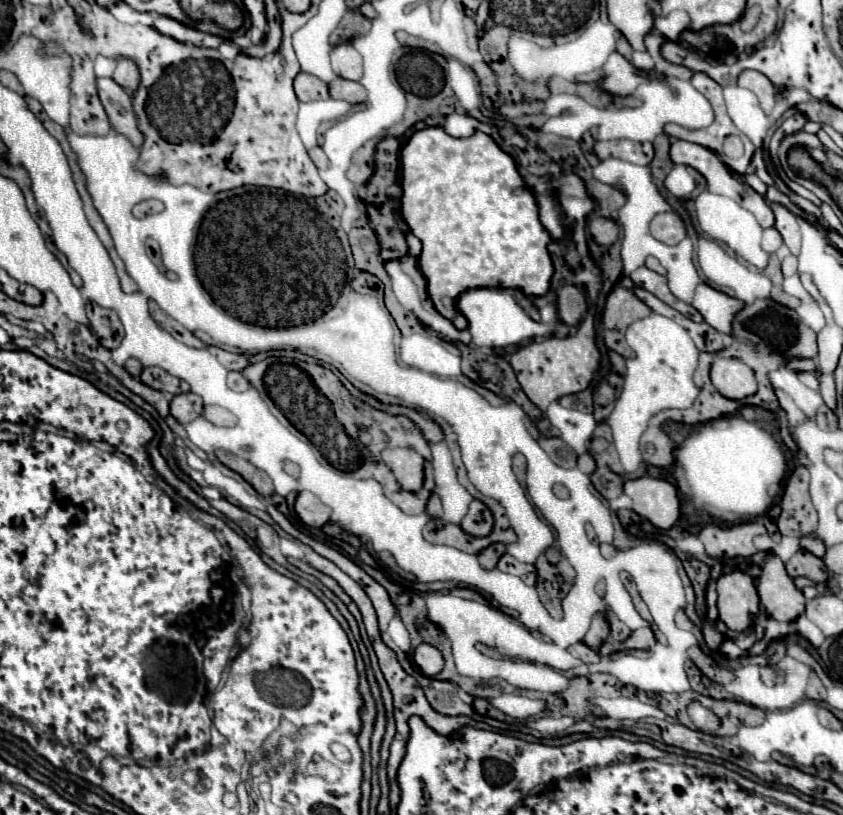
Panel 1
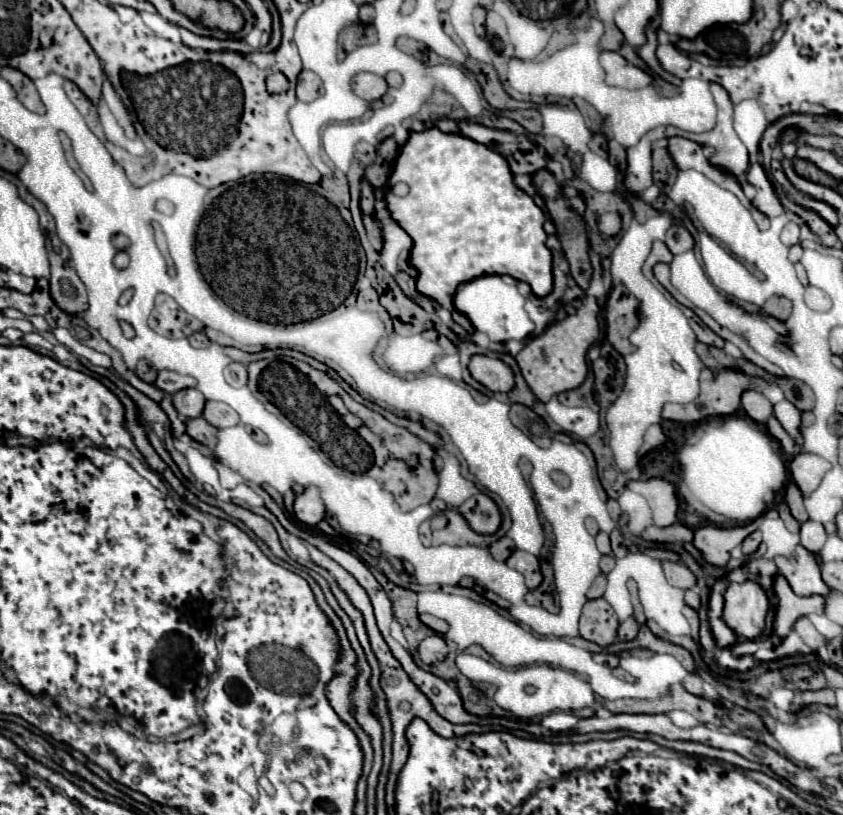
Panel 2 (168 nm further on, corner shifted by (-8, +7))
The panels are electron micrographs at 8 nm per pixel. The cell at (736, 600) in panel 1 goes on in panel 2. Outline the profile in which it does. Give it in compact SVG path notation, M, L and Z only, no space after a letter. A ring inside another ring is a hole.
M751 580L743 582L743 584L737 584L737 582L731 582L727 592L725 592L725 608L723 608L723 620L725 624L741 638L747 638L747 640L755 640L763 630L765 630L765 616L767 616L767 610L769 610L769 600L763 592L763 588Z

